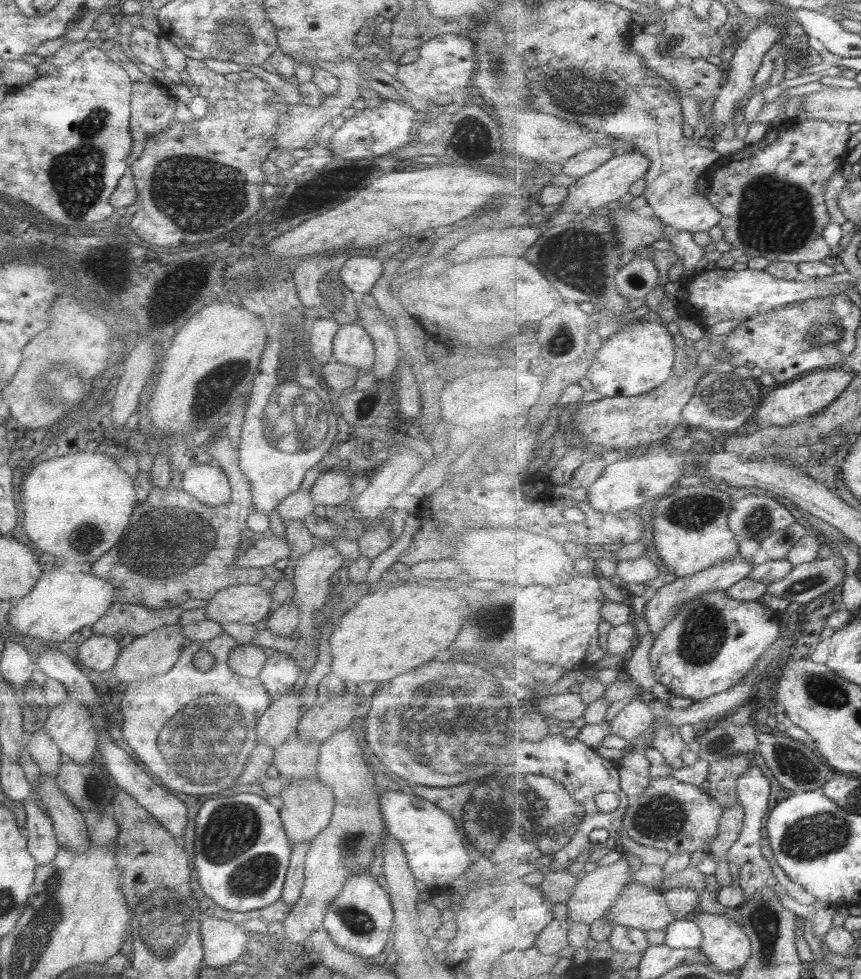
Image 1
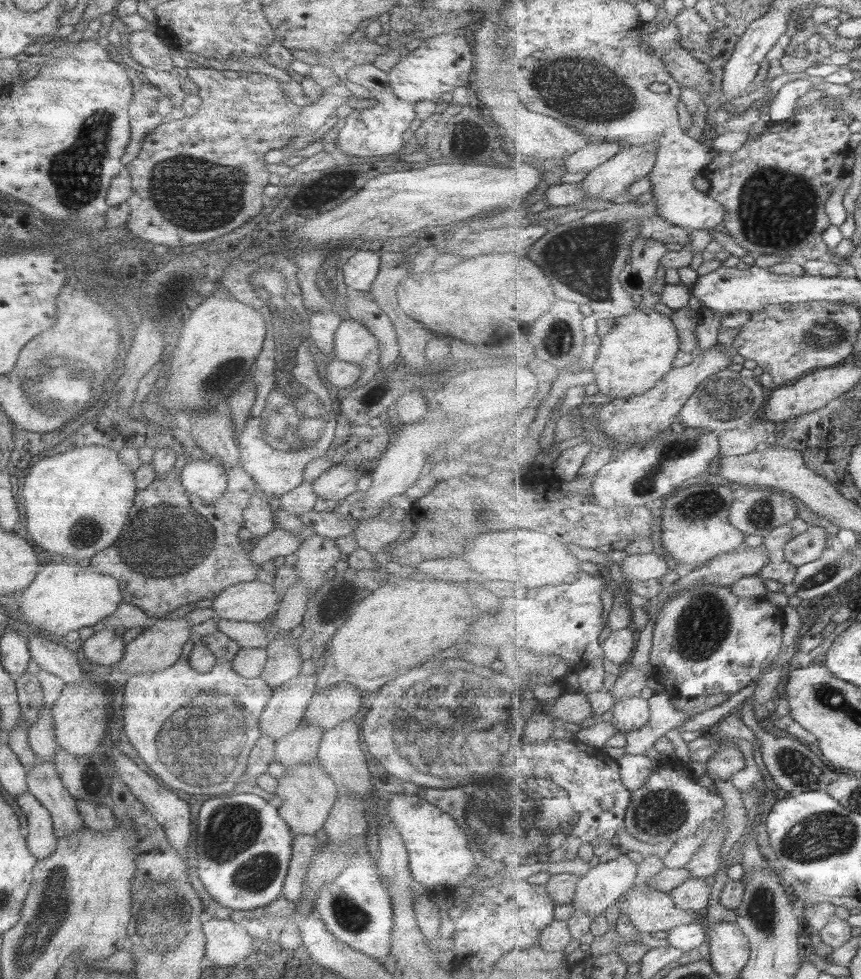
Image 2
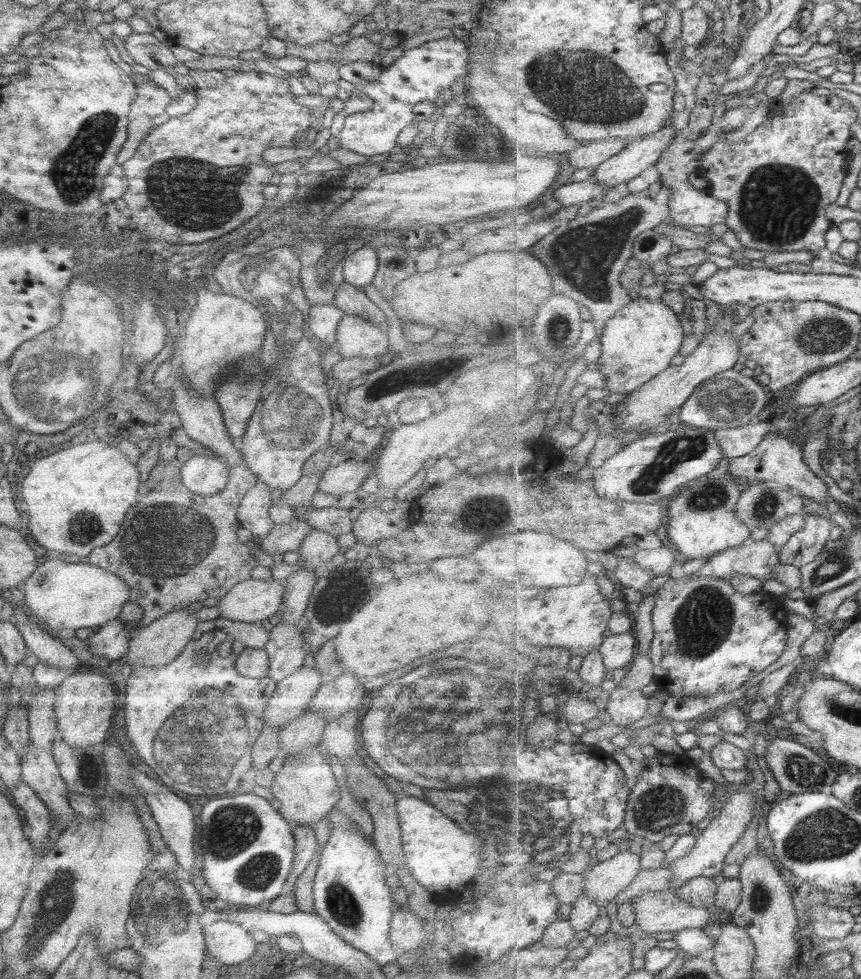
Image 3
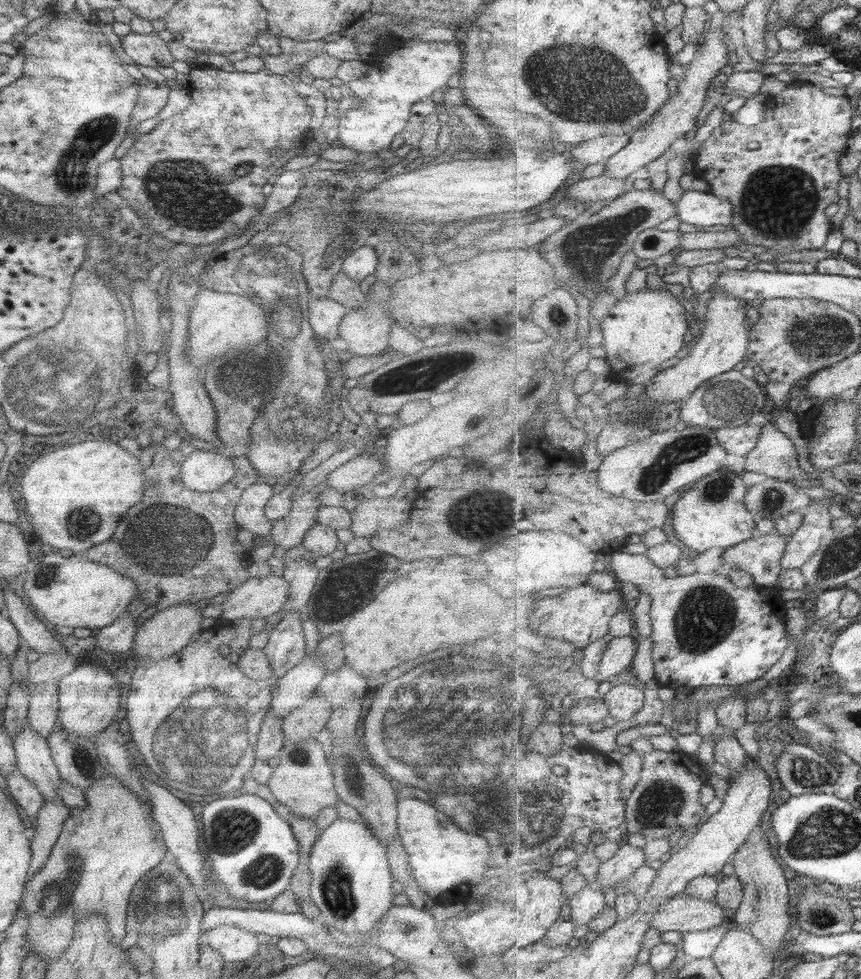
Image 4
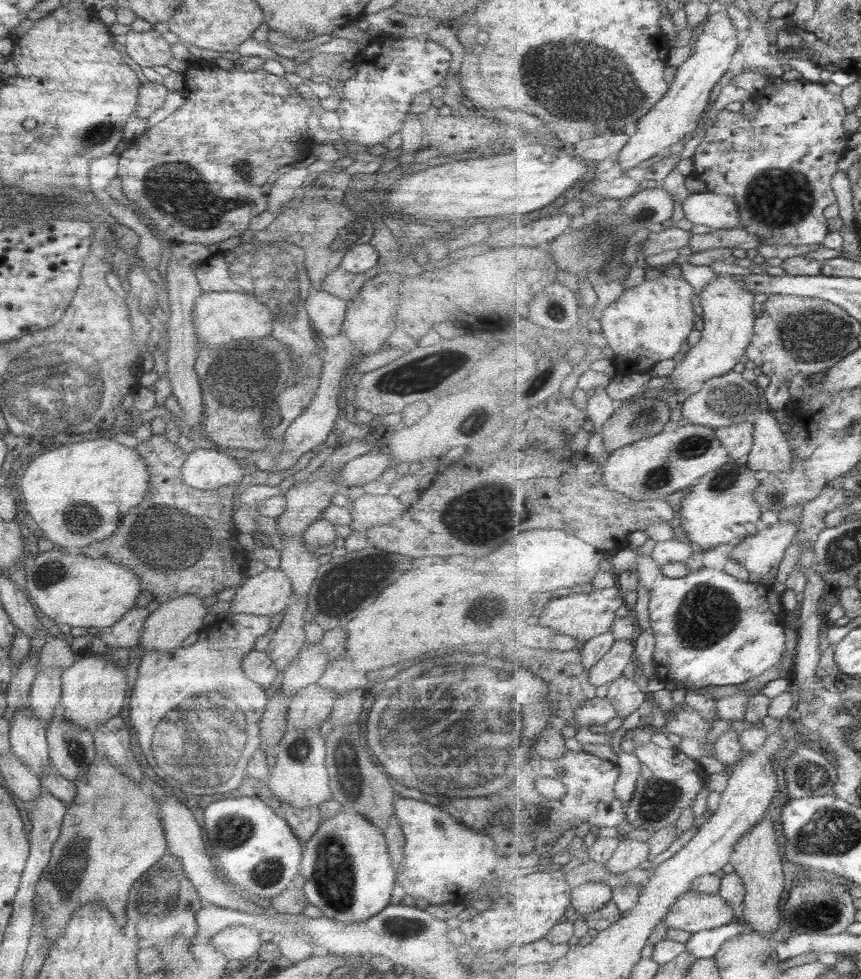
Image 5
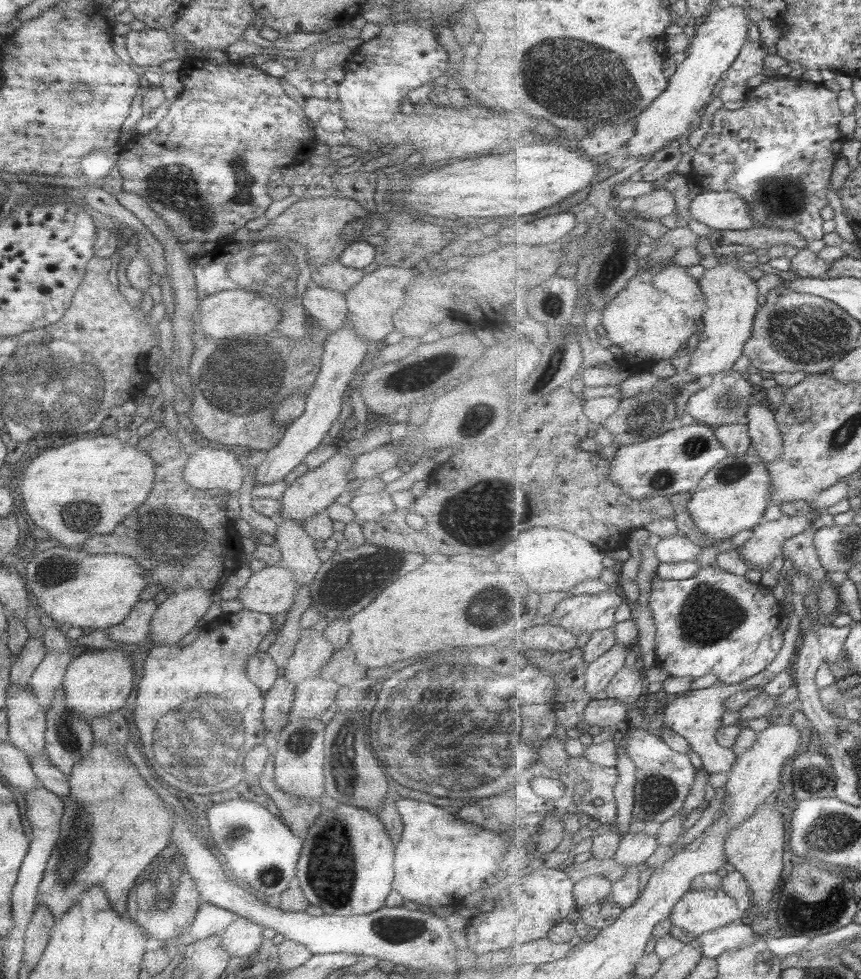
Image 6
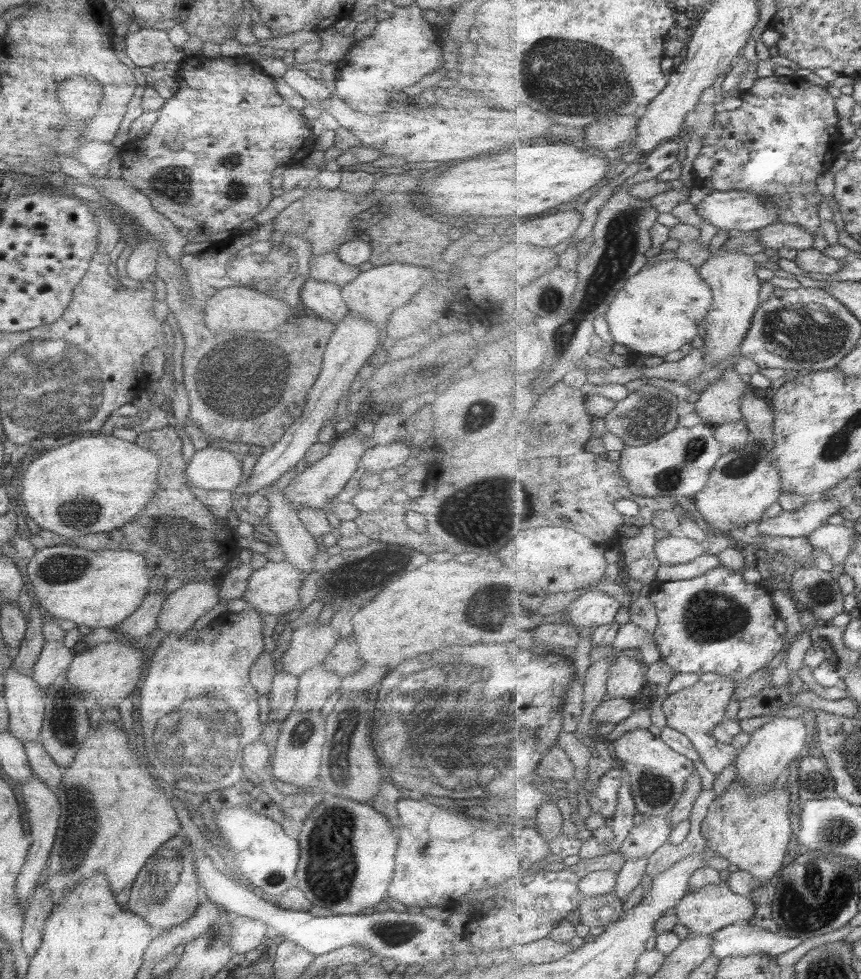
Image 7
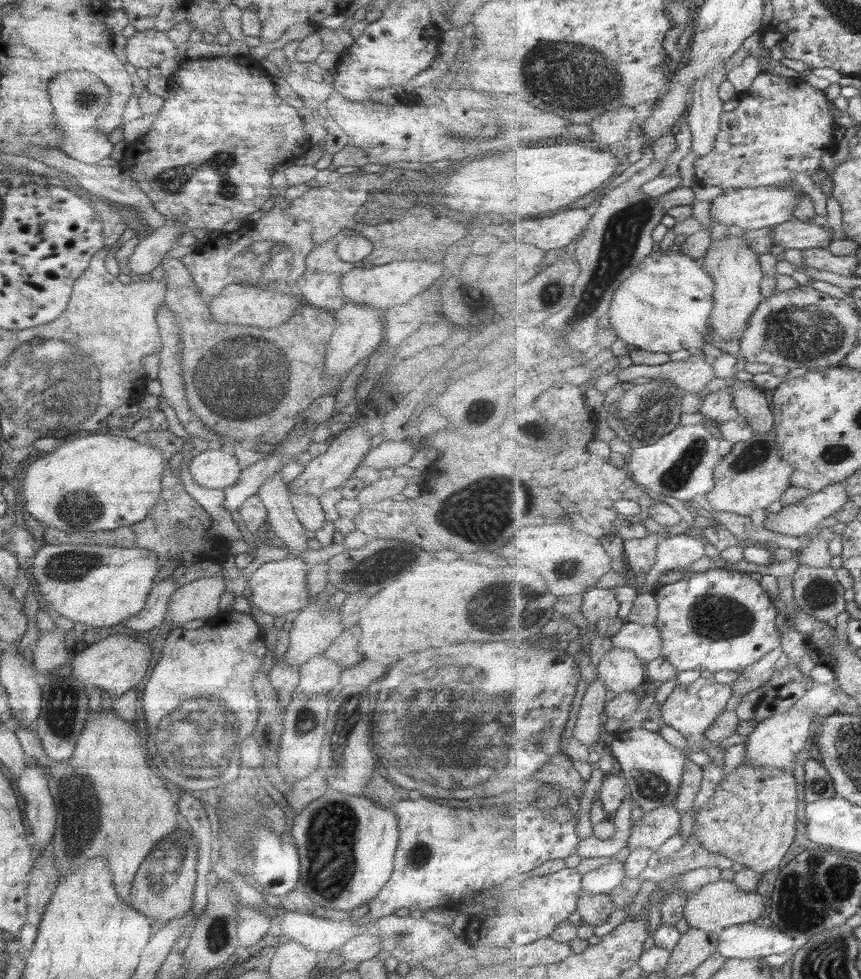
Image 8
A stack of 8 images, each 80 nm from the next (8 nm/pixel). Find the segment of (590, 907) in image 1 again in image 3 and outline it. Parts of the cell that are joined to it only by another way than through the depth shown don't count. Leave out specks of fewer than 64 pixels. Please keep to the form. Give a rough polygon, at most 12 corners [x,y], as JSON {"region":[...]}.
{"region":[[628,849],[584,875],[583,893],[604,906],[636,879]]}

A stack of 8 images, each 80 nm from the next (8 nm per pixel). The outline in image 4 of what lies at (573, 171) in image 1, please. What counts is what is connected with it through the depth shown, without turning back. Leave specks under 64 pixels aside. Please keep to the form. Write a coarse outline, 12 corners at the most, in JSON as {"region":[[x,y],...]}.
{"region":[[603,136],[570,147],[578,162],[605,162],[630,143],[631,136]]}

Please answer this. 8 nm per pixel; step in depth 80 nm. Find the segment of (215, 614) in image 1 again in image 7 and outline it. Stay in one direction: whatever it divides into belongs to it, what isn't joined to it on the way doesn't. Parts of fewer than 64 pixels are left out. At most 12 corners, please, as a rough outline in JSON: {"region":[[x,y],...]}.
{"region":[[268,560],[249,575],[241,598],[262,615],[299,602],[292,564]]}

